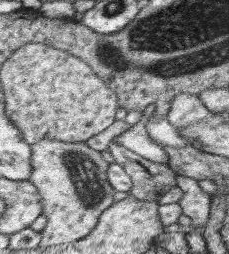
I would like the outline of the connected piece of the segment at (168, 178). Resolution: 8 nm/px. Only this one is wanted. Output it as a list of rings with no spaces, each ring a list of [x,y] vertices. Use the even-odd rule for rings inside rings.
[[[112,140],[106,150],[130,177],[132,187],[127,193],[136,200],[157,202],[176,185],[177,175],[167,163],[153,163]]]

